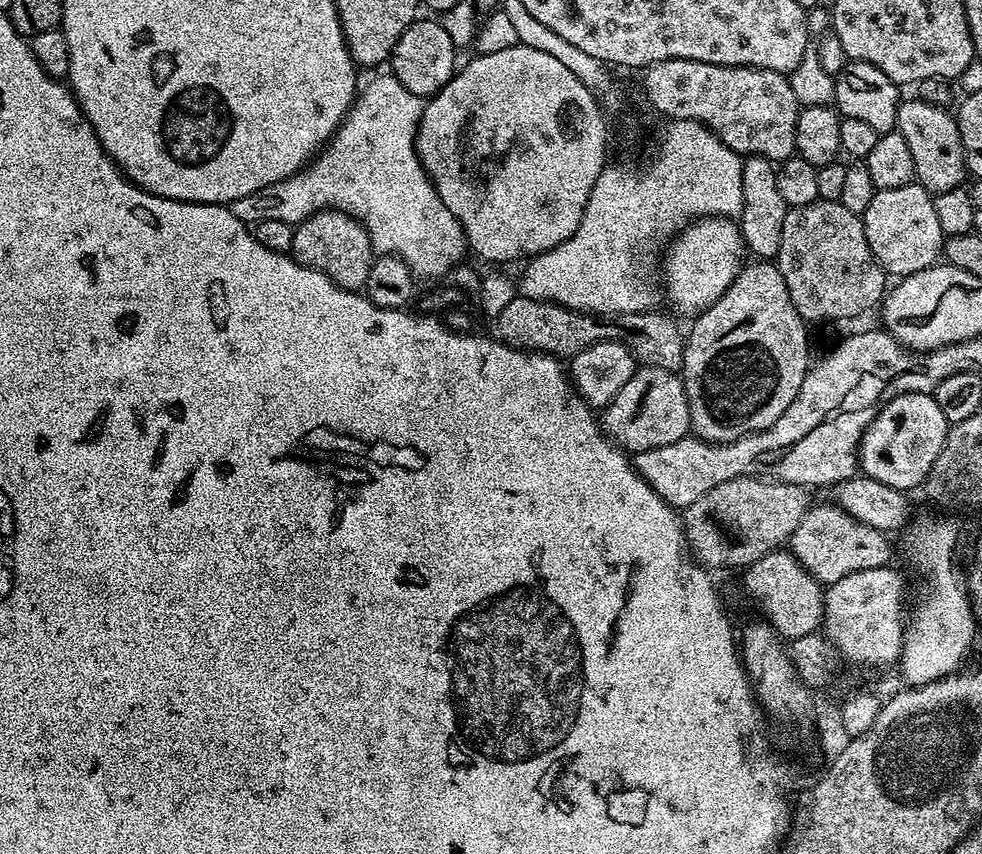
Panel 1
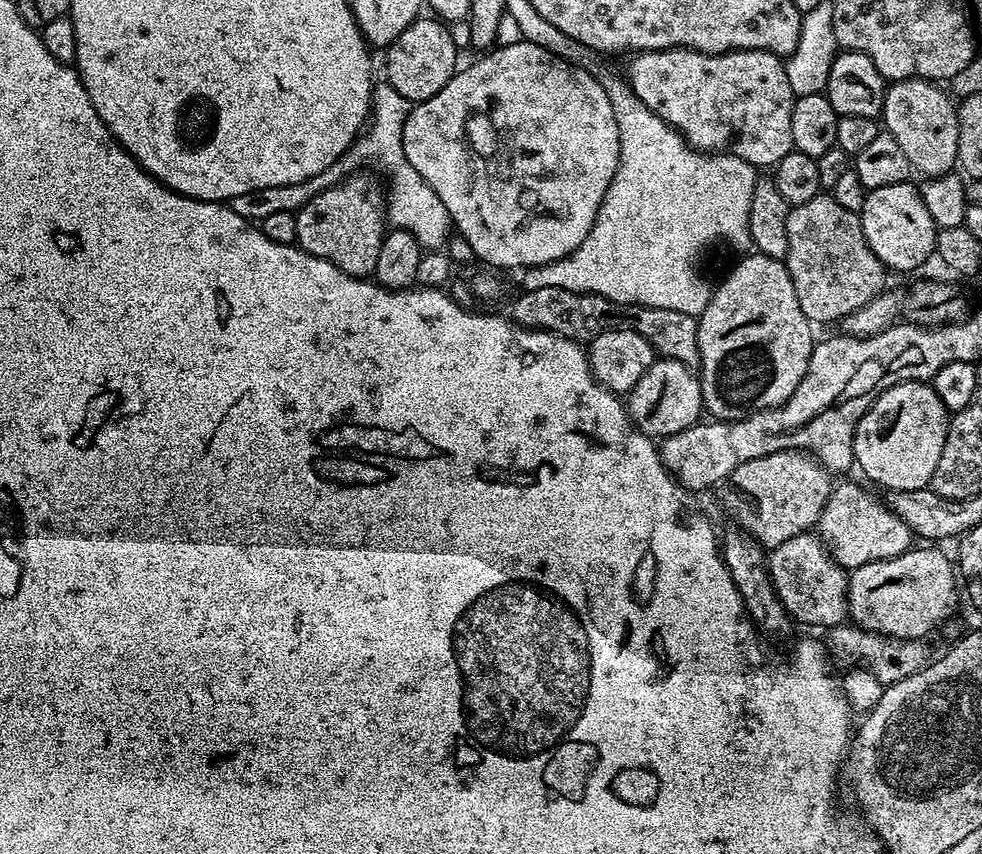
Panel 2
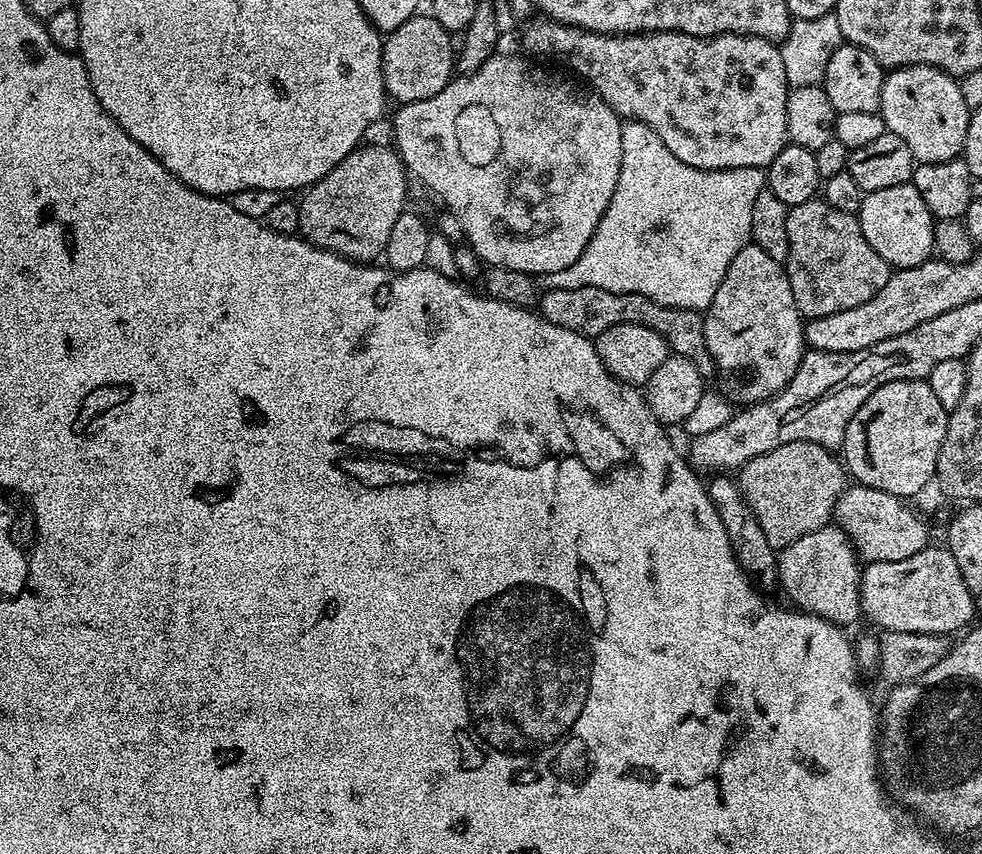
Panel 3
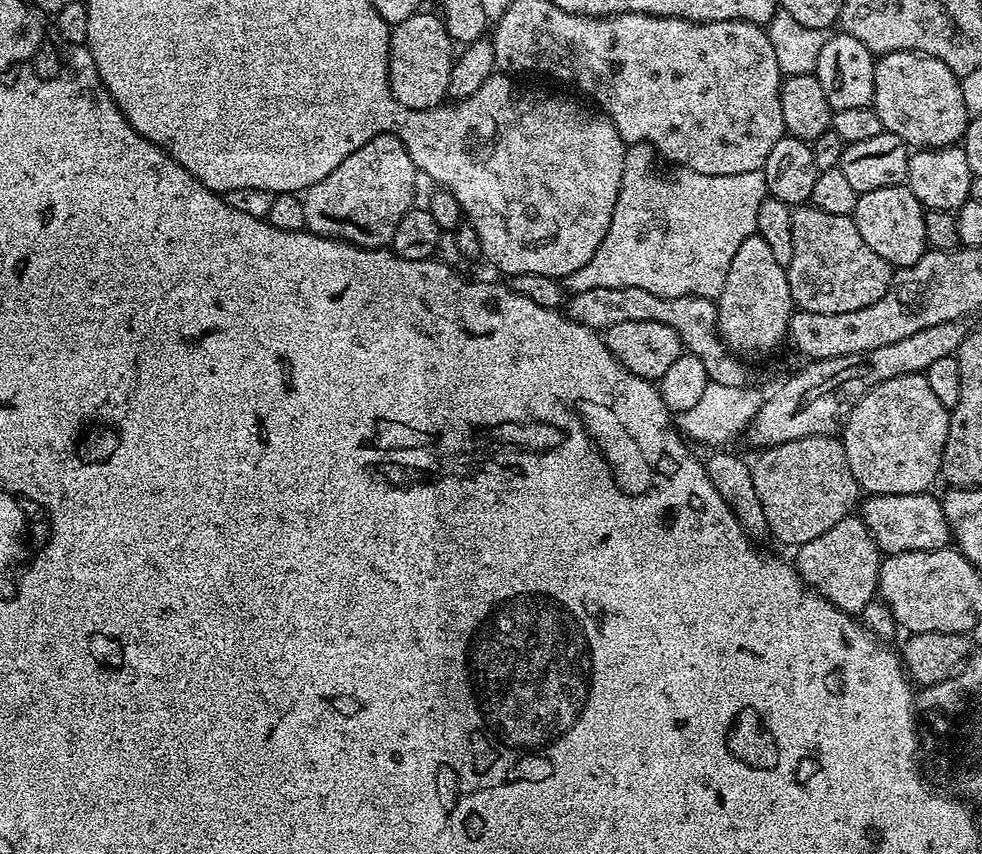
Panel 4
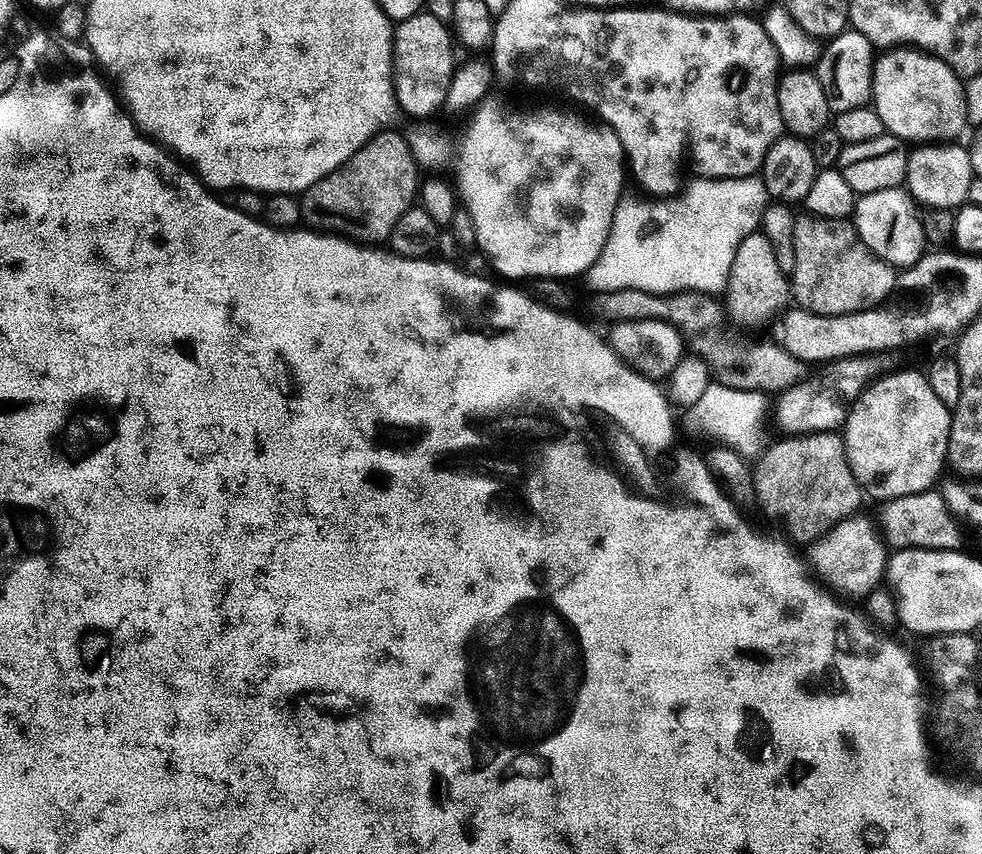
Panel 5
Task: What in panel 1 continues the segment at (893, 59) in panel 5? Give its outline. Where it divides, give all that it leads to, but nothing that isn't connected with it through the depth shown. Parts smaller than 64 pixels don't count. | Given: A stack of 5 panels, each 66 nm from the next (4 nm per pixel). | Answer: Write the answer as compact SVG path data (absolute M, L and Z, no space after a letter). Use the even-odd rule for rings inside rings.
M905 99L896 115L895 131L900 132L902 138L906 138L906 146L910 146L916 180L933 194L954 191L965 183L966 153L958 134L956 117L948 110L935 102L927 104L924 100Z

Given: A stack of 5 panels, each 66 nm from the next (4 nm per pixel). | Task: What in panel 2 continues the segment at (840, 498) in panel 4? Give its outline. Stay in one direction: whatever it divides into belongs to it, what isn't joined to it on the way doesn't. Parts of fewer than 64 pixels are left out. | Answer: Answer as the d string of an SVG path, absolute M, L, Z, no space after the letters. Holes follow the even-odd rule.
M785 450L742 462L738 470L728 475L726 484L729 488L724 492L725 498L732 504L740 504L739 527L754 537L761 548L771 550L782 546L782 542L790 542L790 538L811 533L819 525L820 515L830 498L834 480L828 469L807 451Z

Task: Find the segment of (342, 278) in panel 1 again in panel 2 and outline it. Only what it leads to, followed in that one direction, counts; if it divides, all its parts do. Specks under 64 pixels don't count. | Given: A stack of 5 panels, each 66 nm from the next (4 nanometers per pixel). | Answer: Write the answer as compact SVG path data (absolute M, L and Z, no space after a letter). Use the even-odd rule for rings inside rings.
M348 174L344 179L324 188L316 196L312 196L295 213L296 237L295 243L303 252L309 252L314 258L322 258L338 270L351 276L368 278L376 271L378 250L382 250L382 242L386 235L386 206L383 197L376 190L375 184L364 174Z

